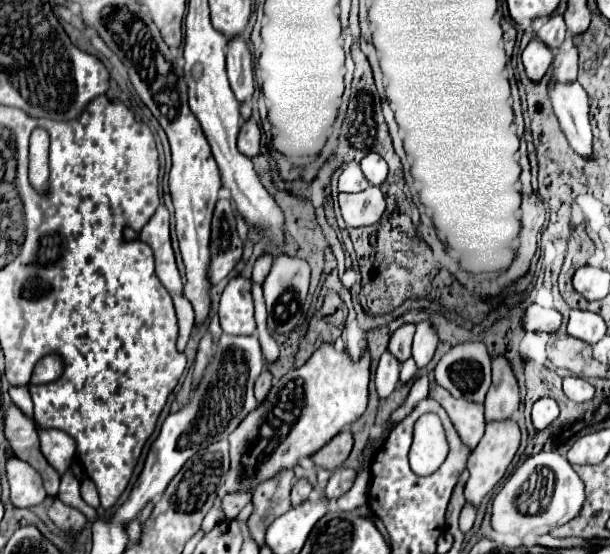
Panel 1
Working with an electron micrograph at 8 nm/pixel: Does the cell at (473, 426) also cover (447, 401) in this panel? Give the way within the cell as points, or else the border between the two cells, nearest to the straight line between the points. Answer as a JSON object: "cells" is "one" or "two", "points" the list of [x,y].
{"cells":"one","points":[[455,413]]}

